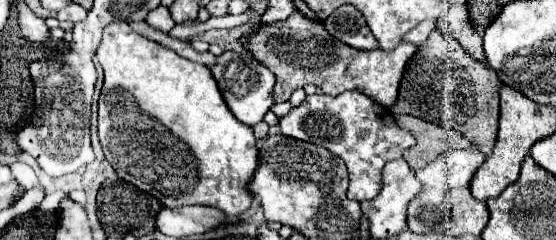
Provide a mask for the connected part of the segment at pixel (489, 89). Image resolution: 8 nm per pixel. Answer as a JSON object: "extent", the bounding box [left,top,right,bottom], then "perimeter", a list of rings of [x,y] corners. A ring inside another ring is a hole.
{"extent":[390,30,500,156],"perimeter":[[[432,30],[430,38],[416,50],[406,64],[398,100],[390,108],[392,114],[410,114],[426,122],[442,124],[462,132],[474,148],[490,156],[498,132],[498,90],[500,78],[496,70],[484,62],[474,60],[464,48],[440,30]]]}

